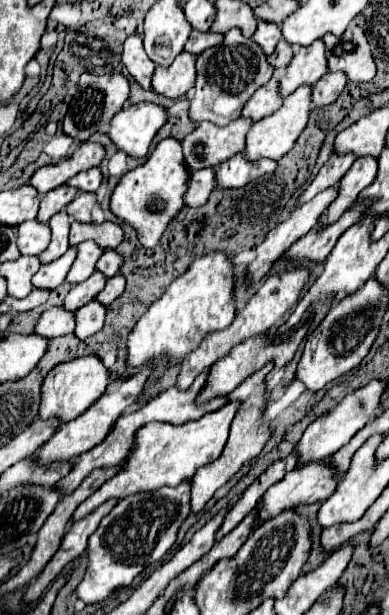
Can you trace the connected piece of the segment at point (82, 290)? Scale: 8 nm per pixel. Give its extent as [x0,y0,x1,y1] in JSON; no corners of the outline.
[64,272,108,310]

